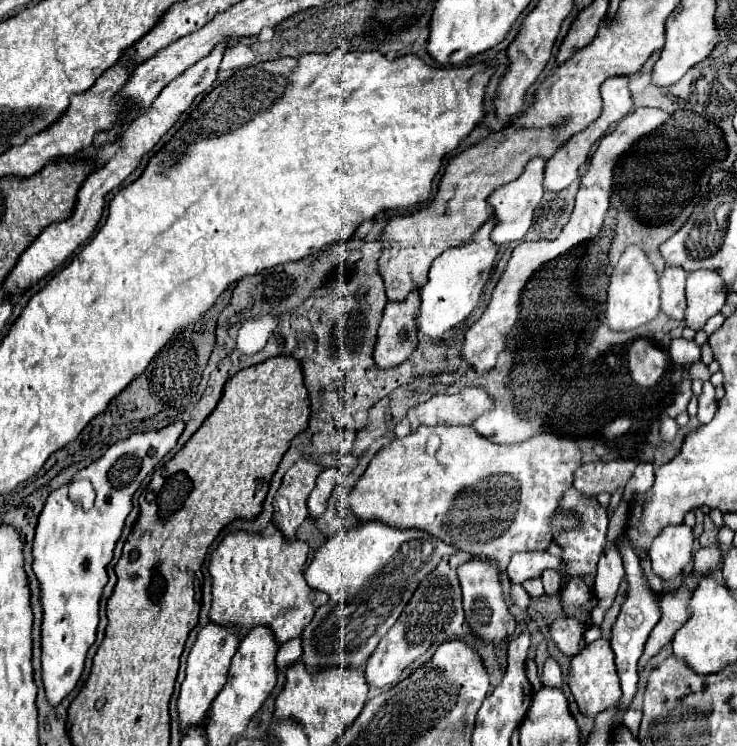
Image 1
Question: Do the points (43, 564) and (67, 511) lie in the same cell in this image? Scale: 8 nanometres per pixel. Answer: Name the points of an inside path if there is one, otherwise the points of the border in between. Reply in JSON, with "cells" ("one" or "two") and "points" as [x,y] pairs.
{"cells":"one","points":[[51,548]]}

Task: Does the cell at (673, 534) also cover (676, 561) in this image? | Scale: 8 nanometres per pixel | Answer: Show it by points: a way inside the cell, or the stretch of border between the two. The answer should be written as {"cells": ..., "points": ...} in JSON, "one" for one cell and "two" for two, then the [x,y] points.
{"cells":"one","points":[[669,547]]}

